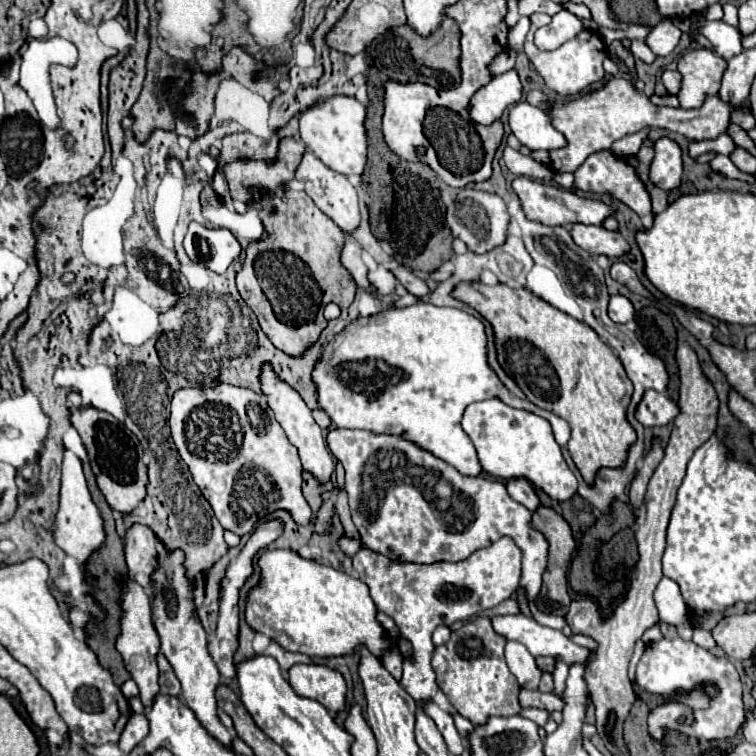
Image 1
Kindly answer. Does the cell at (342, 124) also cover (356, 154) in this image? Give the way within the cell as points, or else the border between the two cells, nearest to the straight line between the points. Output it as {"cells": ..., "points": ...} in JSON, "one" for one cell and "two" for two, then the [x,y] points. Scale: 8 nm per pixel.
{"cells":"one","points":[[352,138]]}

